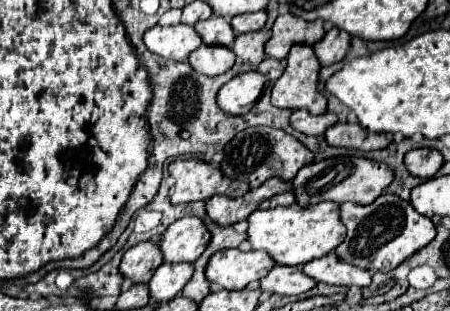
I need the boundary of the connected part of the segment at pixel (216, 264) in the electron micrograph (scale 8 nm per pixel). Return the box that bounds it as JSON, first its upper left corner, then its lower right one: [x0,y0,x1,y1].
[207,248,275,290]

